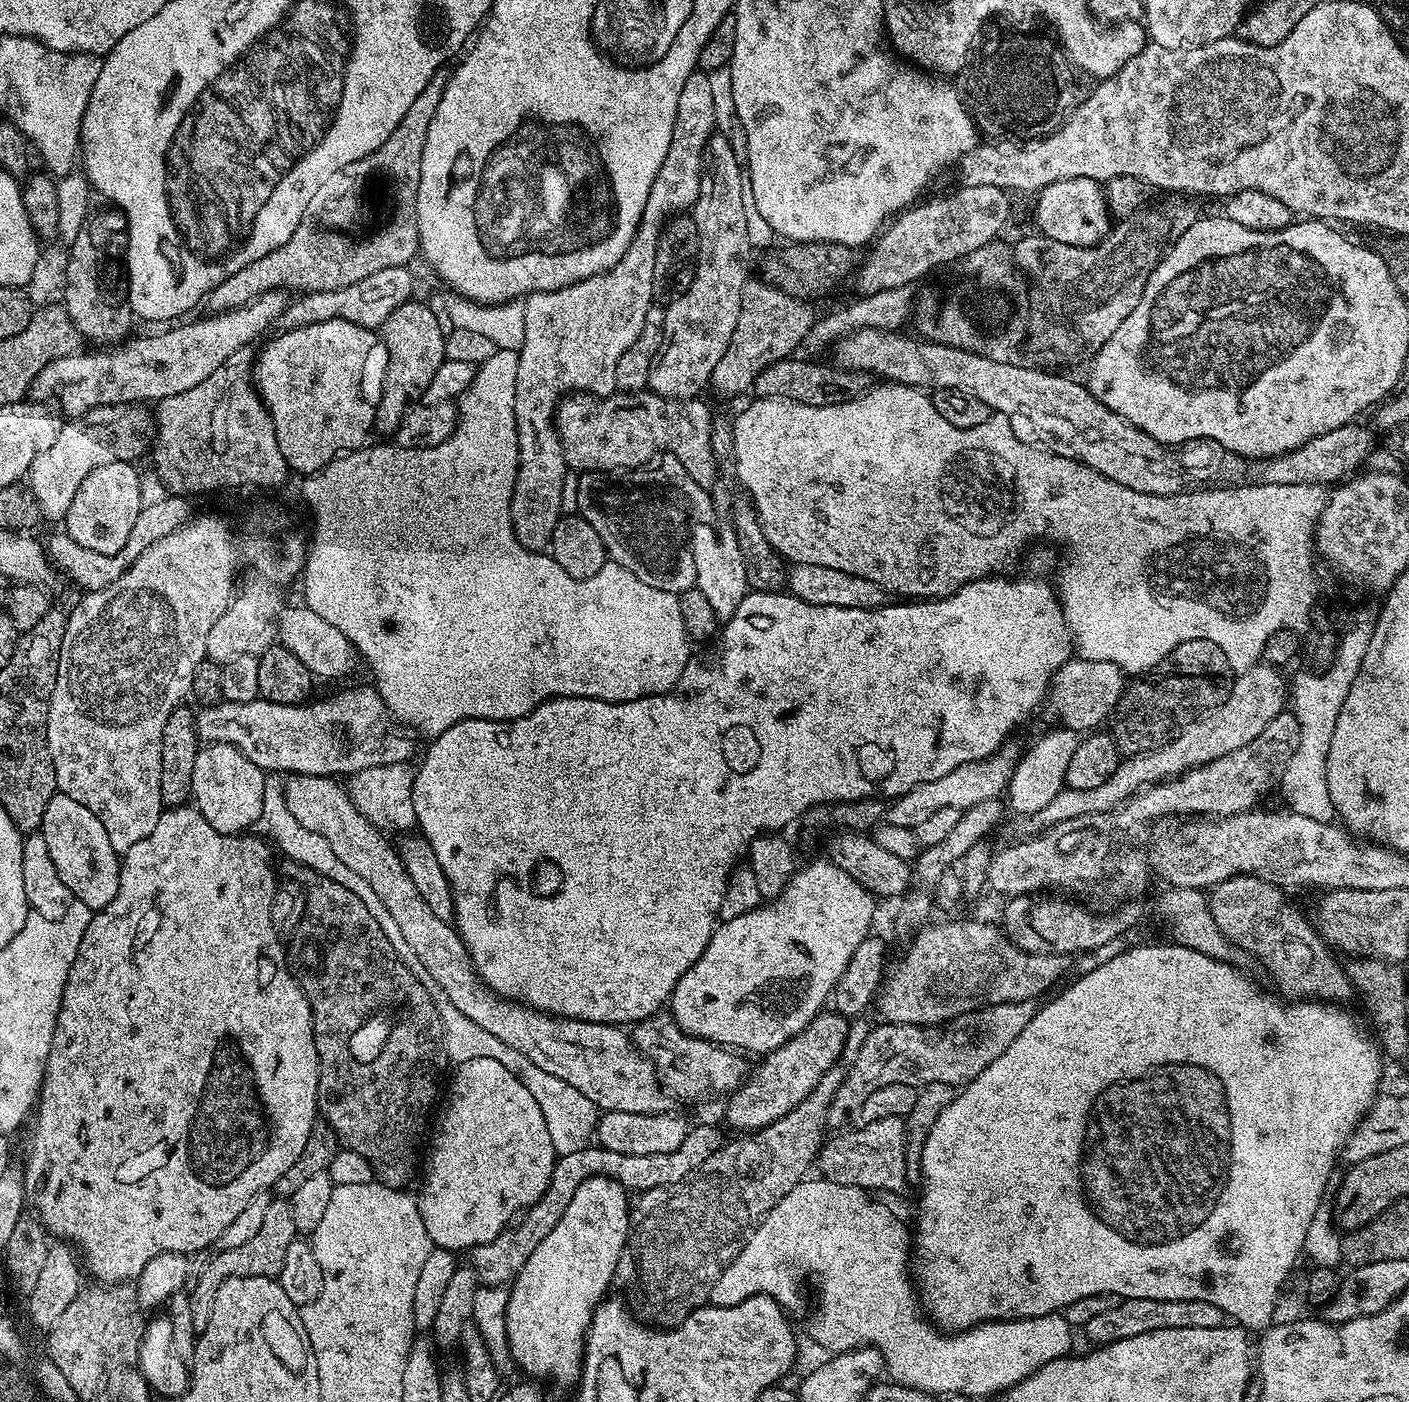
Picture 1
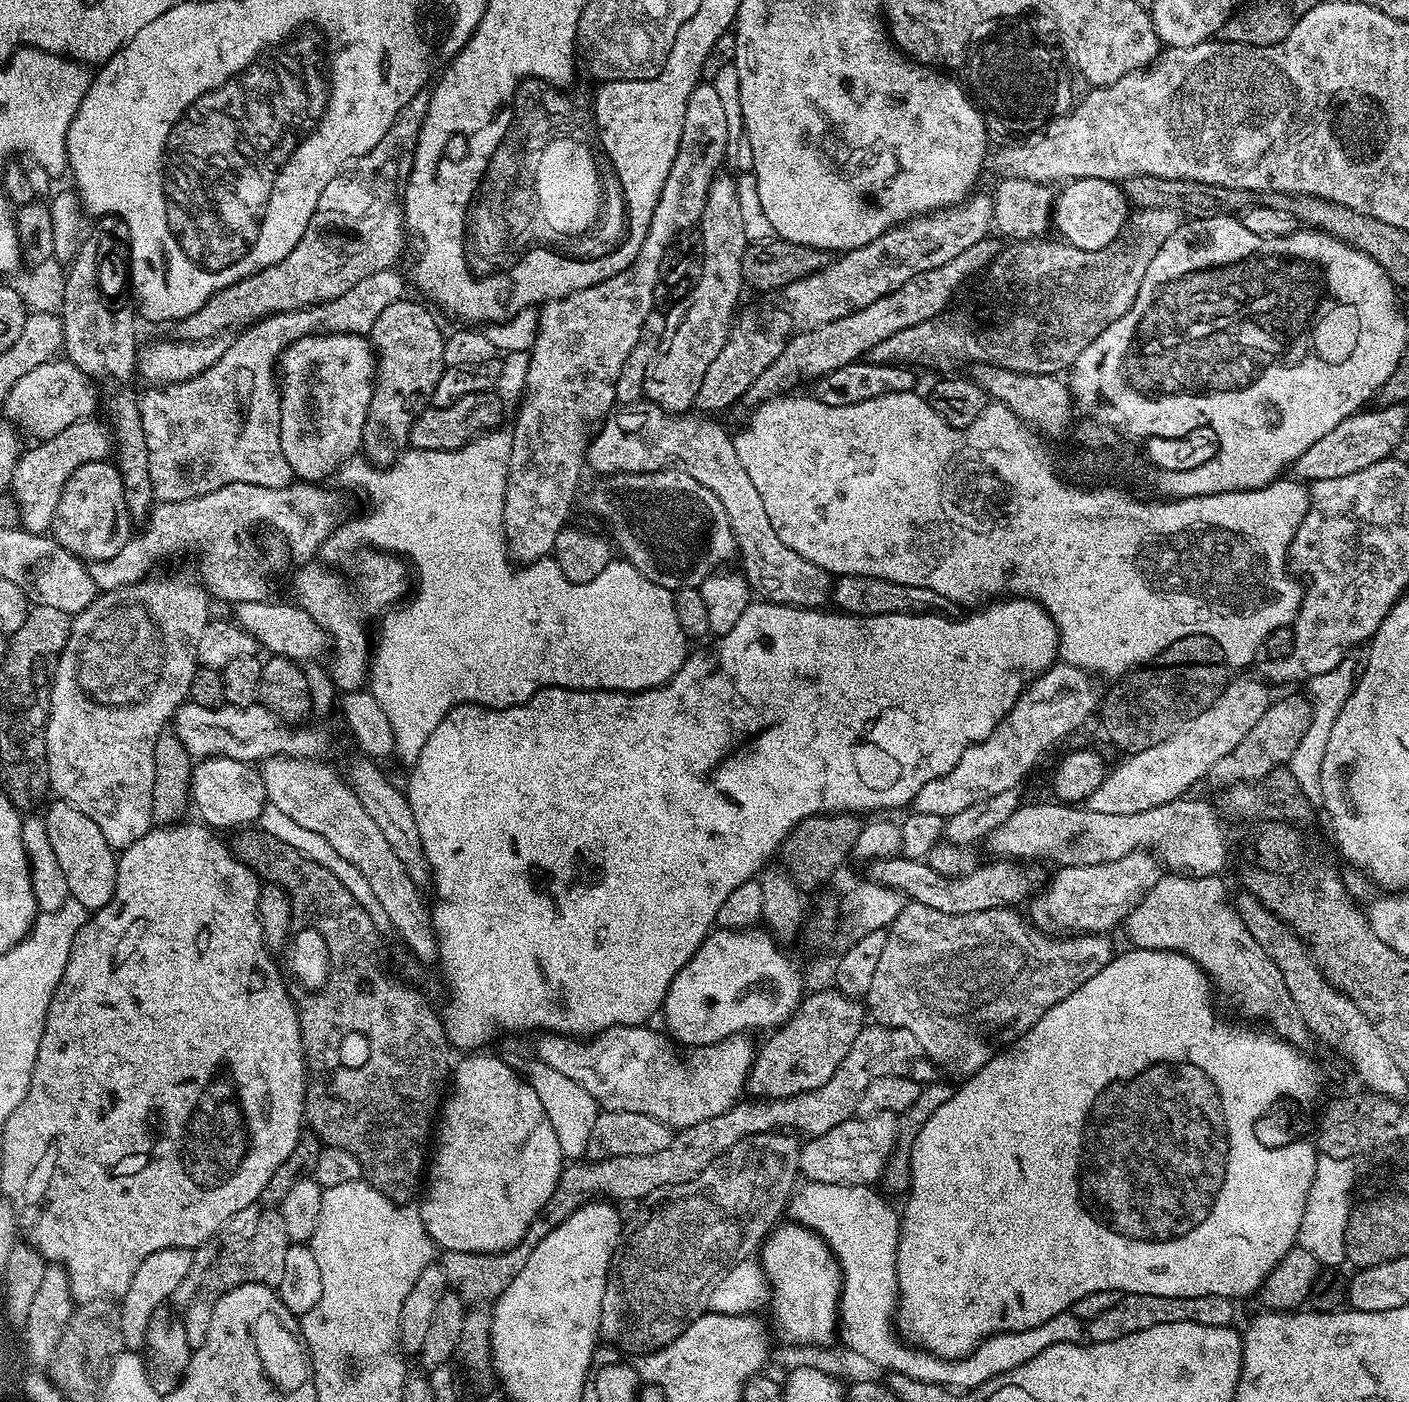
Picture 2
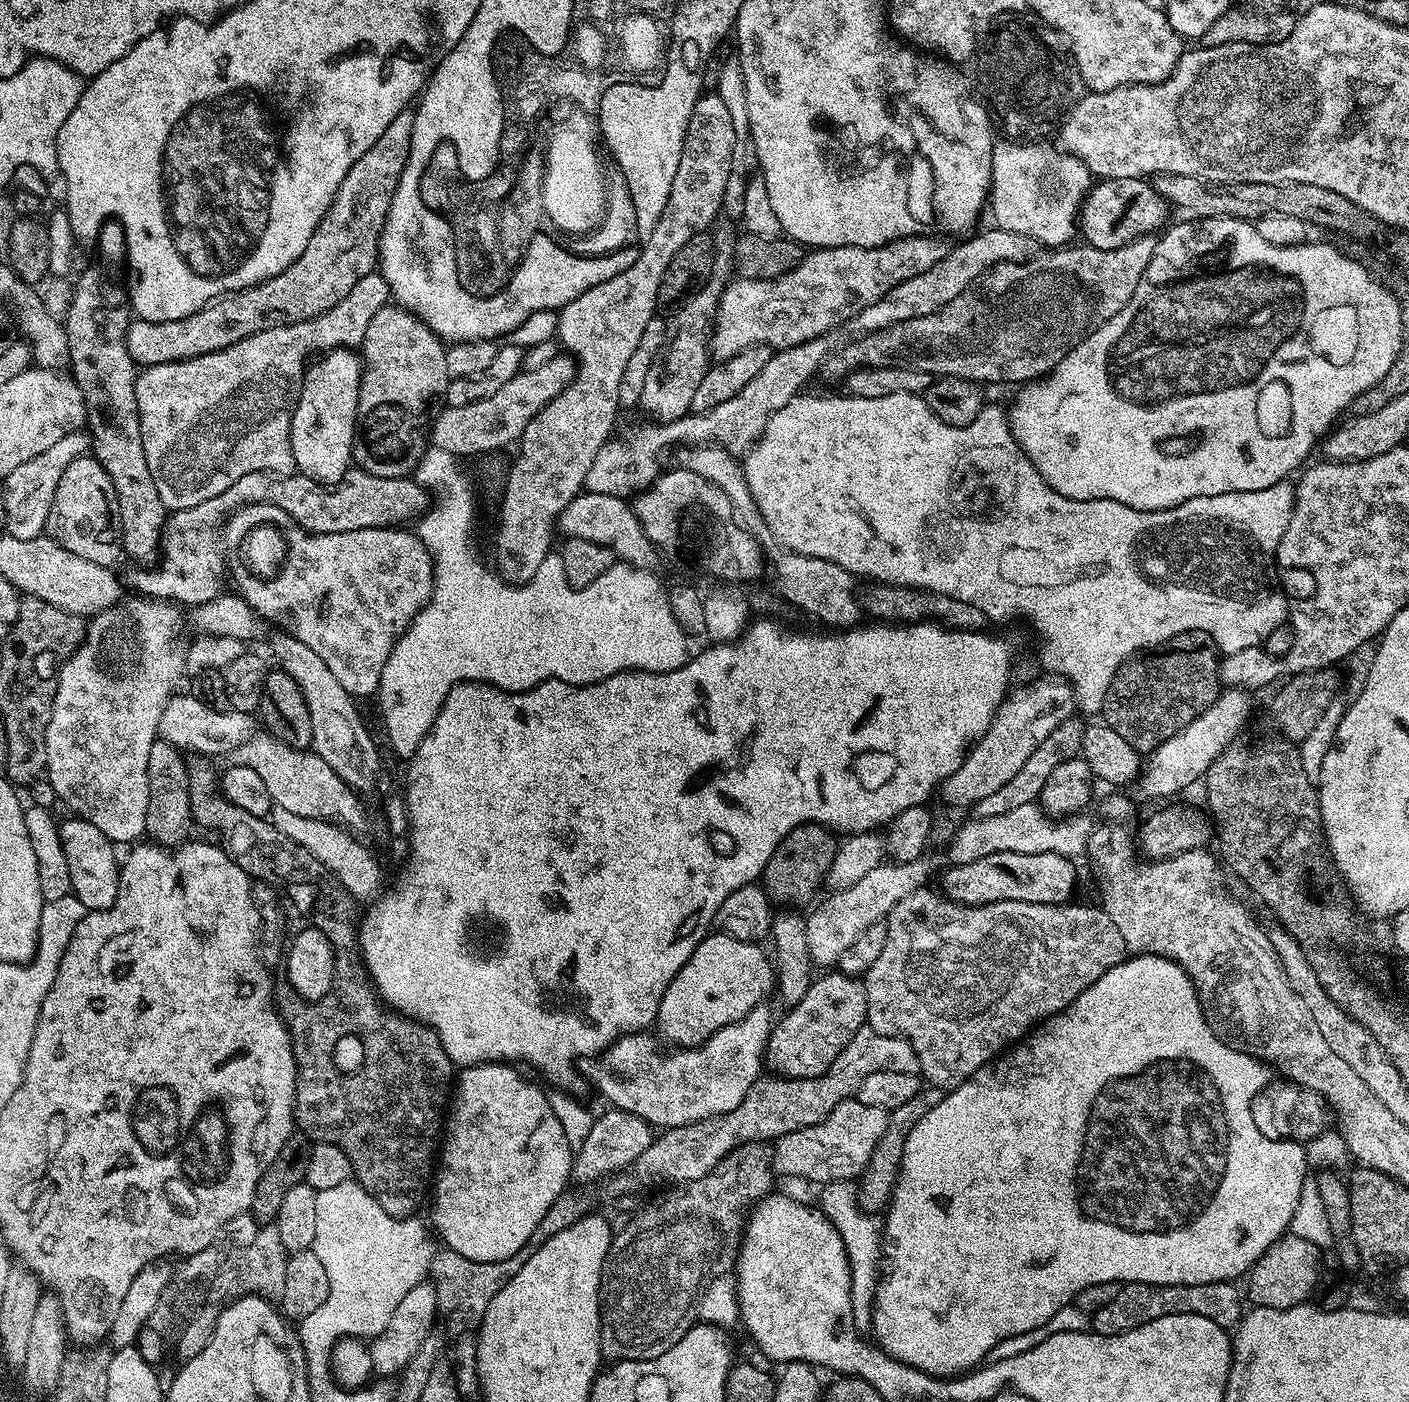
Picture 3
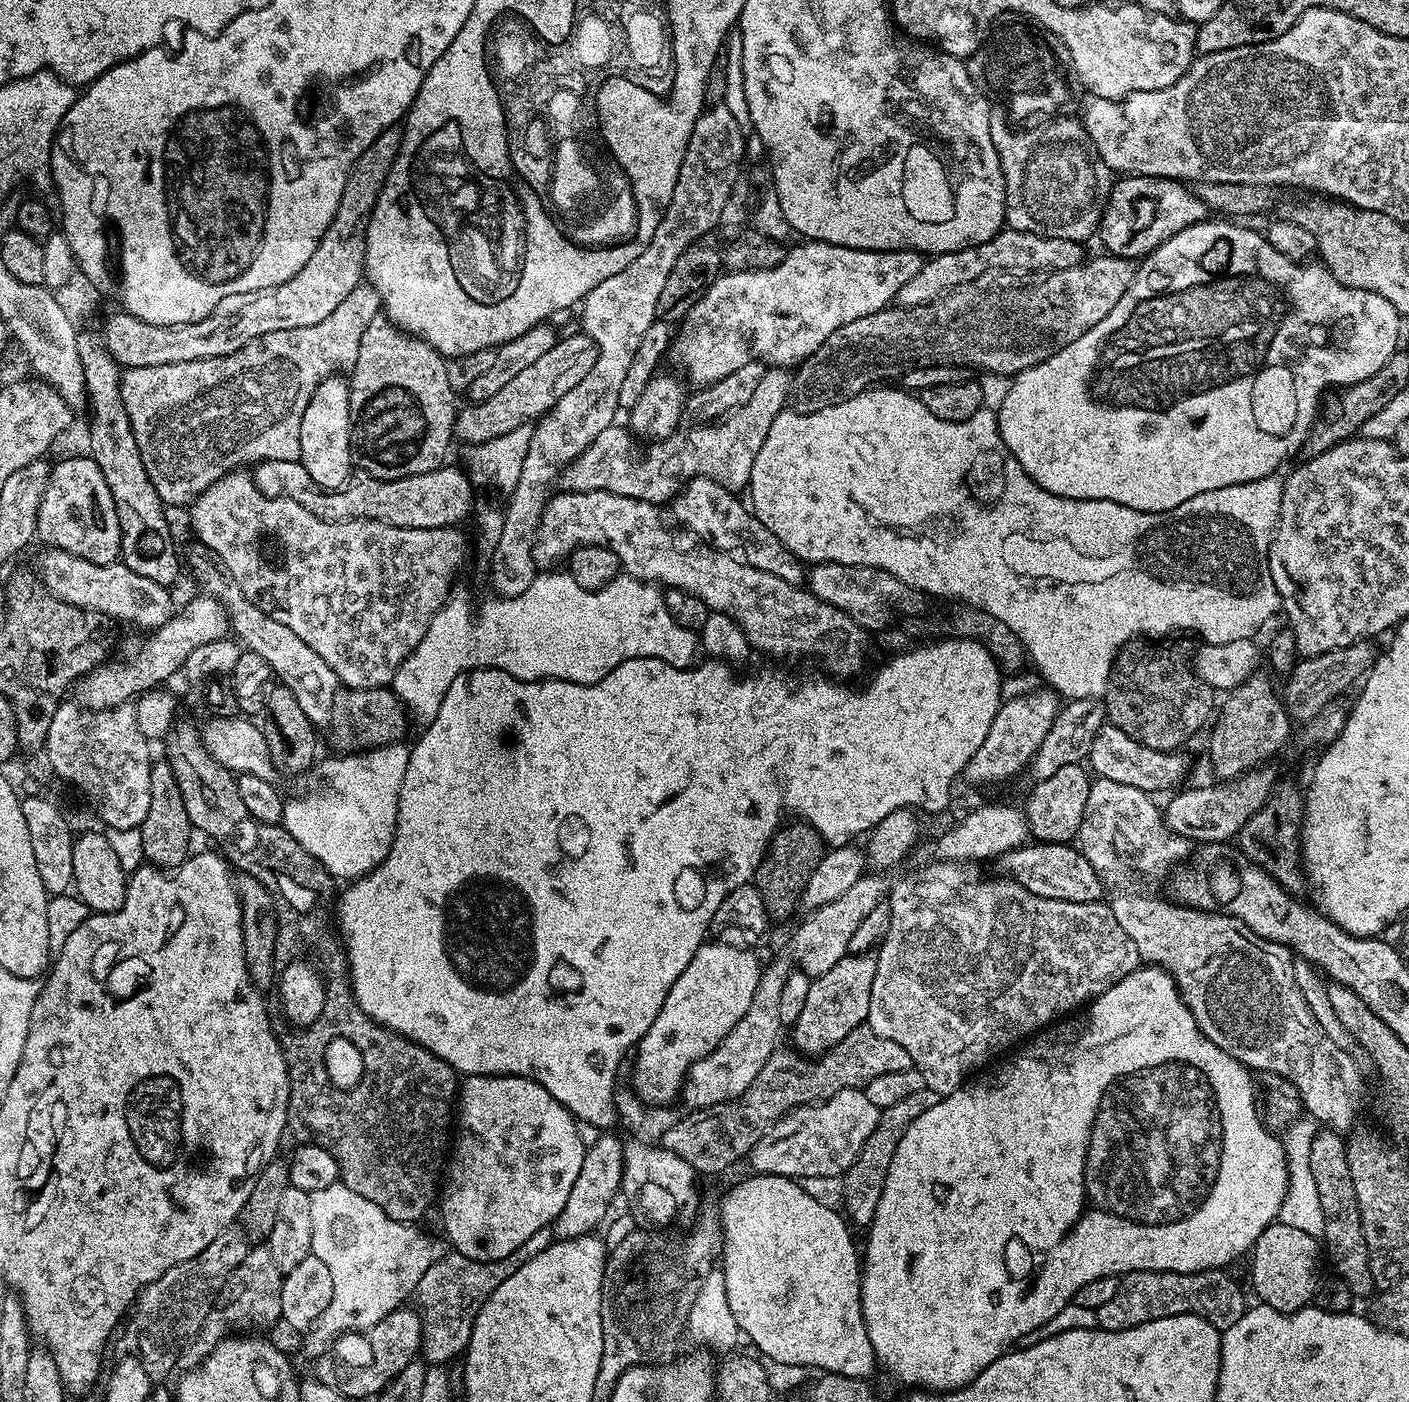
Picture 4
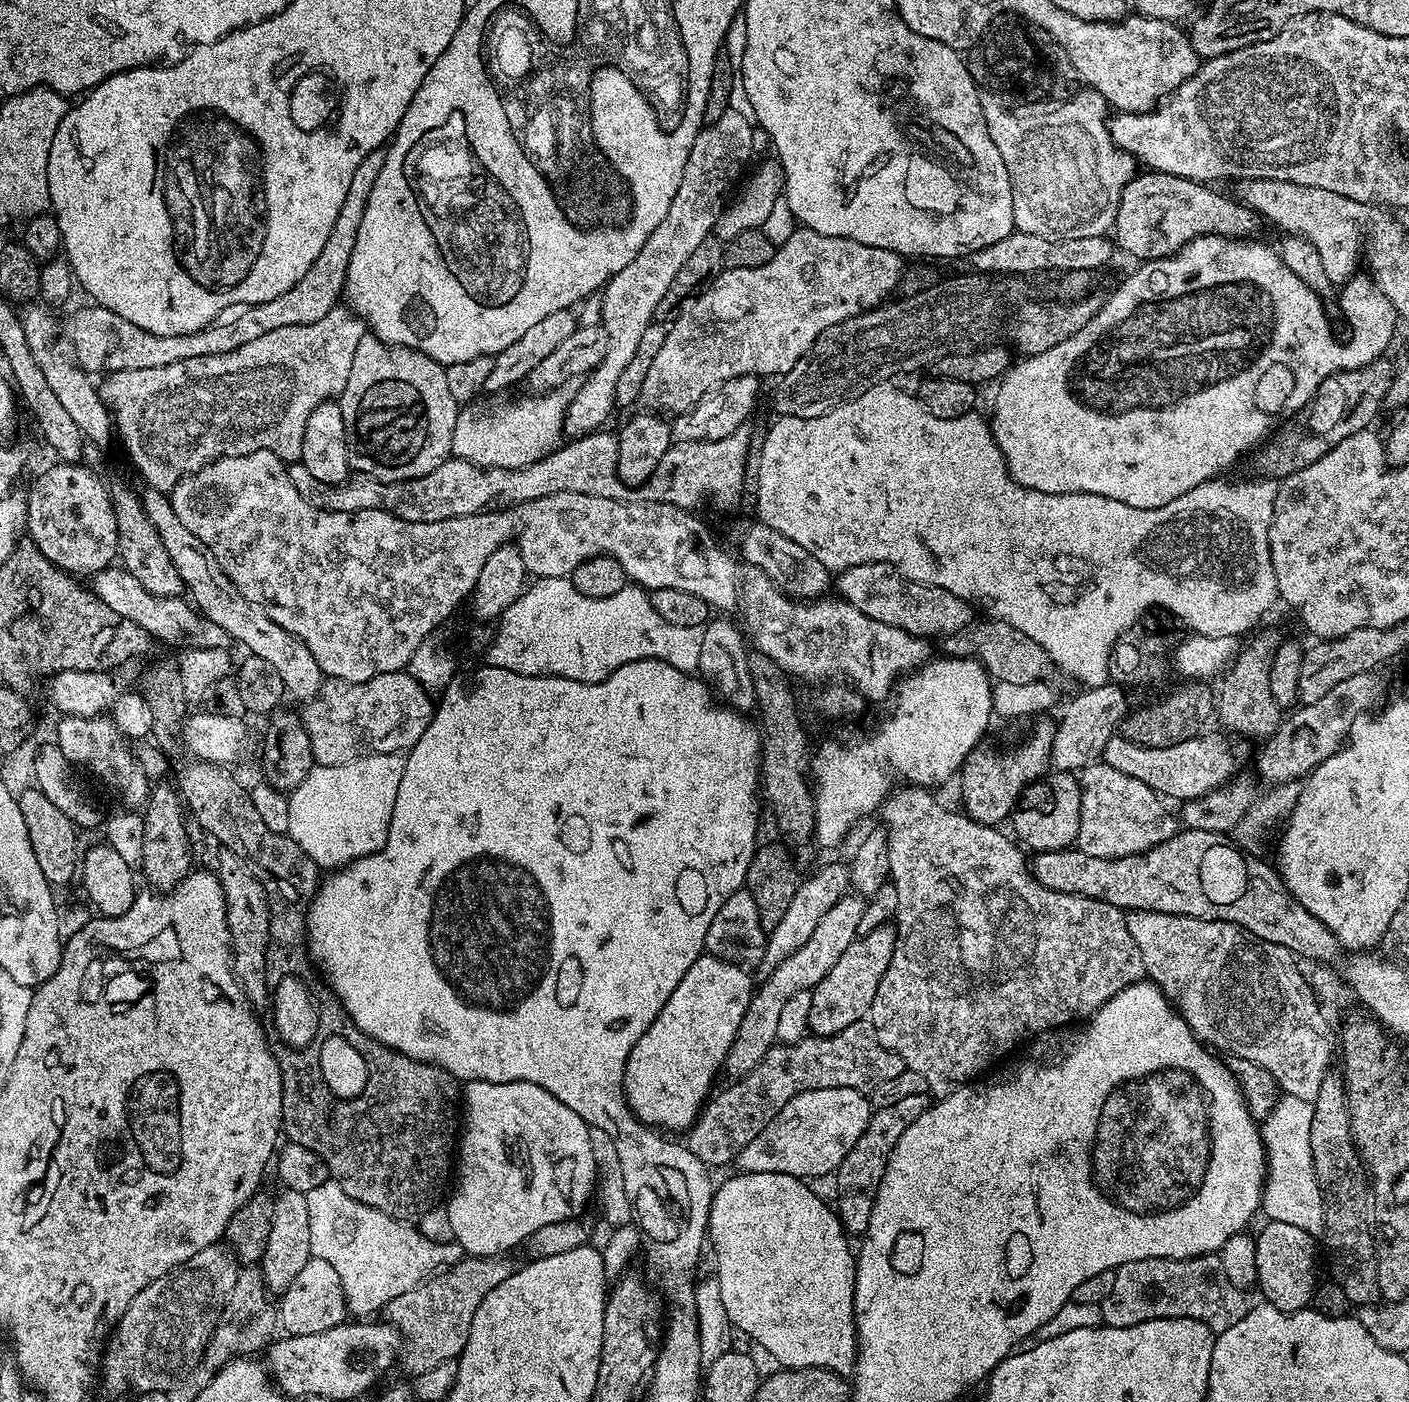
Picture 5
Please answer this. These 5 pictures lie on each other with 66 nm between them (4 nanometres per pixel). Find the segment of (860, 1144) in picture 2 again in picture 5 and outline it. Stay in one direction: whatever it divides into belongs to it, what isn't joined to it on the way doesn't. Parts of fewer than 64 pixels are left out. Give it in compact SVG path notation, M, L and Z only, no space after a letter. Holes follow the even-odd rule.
M823 1088L799 1092L794 1098L790 1098L790 1102L786 1102L786 1106L782 1106L782 1110L778 1110L778 1114L763 1128L758 1138L754 1138L736 1155L735 1167L738 1166L740 1172L773 1172L801 1178L831 1177L842 1158L846 1158L846 1154L854 1150L854 1142L862 1138L873 1111L871 1099L853 1088Z

